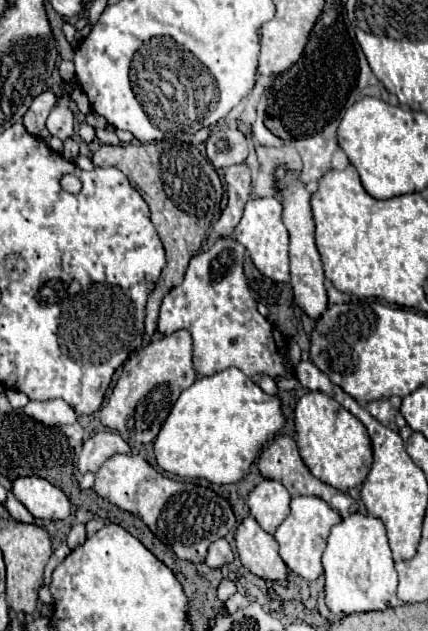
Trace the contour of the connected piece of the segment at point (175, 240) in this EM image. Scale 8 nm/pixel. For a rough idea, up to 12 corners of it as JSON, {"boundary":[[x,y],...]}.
{"boundary":[[179,140],[101,146],[147,200],[167,252],[147,300],[183,282],[217,204],[215,168]]}

